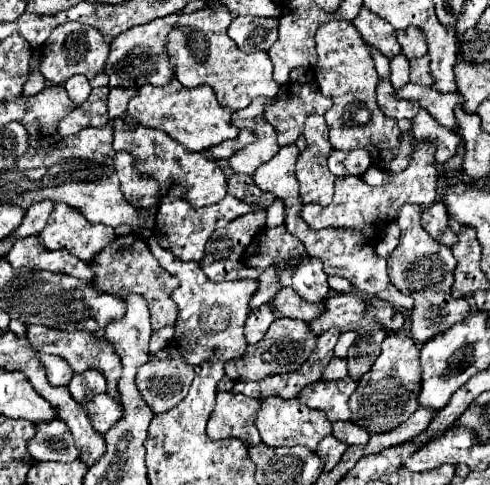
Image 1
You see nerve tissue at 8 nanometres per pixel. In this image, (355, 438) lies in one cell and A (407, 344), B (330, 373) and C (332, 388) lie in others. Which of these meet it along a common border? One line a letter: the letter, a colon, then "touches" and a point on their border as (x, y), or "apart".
A: touches (360, 427)
B: apart
C: touches (340, 420)

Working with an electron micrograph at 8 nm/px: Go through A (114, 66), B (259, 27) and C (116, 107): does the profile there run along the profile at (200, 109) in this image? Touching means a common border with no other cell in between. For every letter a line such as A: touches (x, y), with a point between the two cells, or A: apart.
A: touches (155, 84)
B: apart
C: touches (129, 100)

